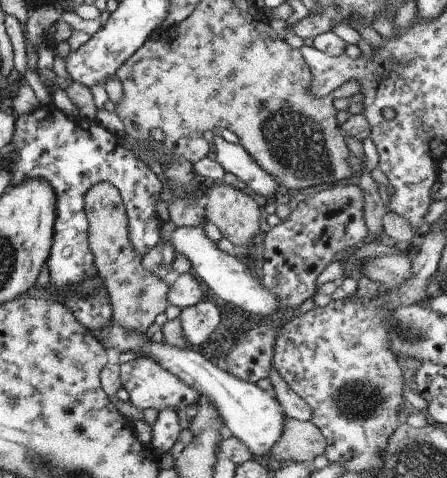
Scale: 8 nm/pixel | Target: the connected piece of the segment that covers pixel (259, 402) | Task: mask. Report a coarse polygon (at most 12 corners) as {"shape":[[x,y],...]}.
{"shape":[[111,319],[105,350],[150,357],[211,401],[226,434],[266,461],[282,420],[272,391],[196,351],[150,343]]}

